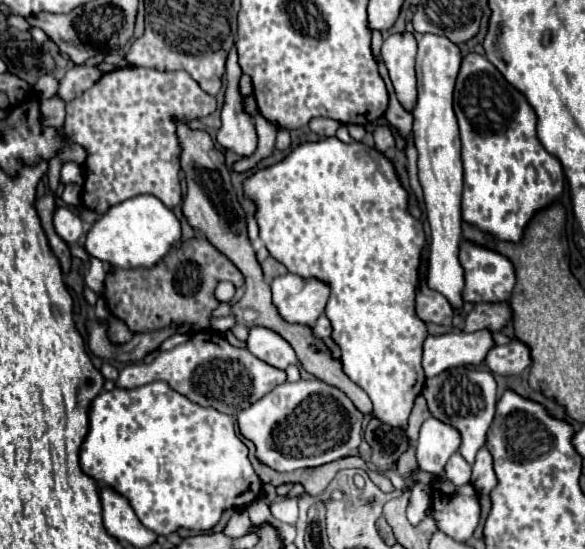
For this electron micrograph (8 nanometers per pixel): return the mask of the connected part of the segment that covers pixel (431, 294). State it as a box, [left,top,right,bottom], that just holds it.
[417,280,453,326]

